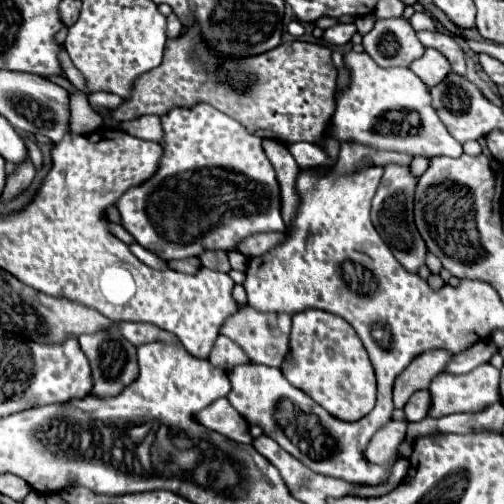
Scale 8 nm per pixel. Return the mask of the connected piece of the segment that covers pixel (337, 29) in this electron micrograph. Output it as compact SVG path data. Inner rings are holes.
M337 24L337 26L327 28L327 30L323 32L323 40L325 40L327 44L341 46L341 44L347 44L355 32L357 32L355 24Z

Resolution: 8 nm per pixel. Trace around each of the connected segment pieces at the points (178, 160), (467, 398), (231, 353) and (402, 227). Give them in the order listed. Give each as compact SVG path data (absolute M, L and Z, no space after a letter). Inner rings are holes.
M207 104L193 108L173 108L161 118L165 156L157 174L141 186L125 192L117 208L123 226L135 240L165 260L199 256L205 250L237 250L237 246L261 232L285 232L281 218L281 190L275 170L261 148L261 138L249 134L237 120Z
M491 364L477 366L469 374L451 374L442 372L438 374L429 386L431 407L429 417L440 418L455 412L479 412L495 402L501 400L499 391L500 370Z
M219 336L213 350L221 350L221 356L219 354L213 354L211 356L211 364L215 368L223 368L223 370L231 370L235 366L241 366L241 364L249 364L251 360L247 360L247 354L243 352L243 348L239 348L239 344L231 342L227 336Z
M387 164L385 174L381 178L381 184L373 196L373 208L371 208L371 220L383 242L389 246L393 256L399 260L403 268L409 272L417 272L425 264L427 248L423 238L419 236L415 222L413 222L413 192L415 192L417 178L409 172L409 166L399 164Z

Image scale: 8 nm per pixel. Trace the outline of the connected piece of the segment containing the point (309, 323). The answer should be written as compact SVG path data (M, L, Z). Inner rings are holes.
M307 310L293 316L291 346L281 372L335 418L353 422L375 406L375 374L363 342L341 316L325 310Z

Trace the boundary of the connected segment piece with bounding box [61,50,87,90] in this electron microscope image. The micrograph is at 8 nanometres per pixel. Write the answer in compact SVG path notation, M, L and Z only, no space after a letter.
M65 50L61 52L61 64L63 64L63 72L65 72L65 76L73 82L73 86L79 88L79 90L87 90L87 80L83 80L83 74L71 64L71 60L69 60L69 56L67 56Z

